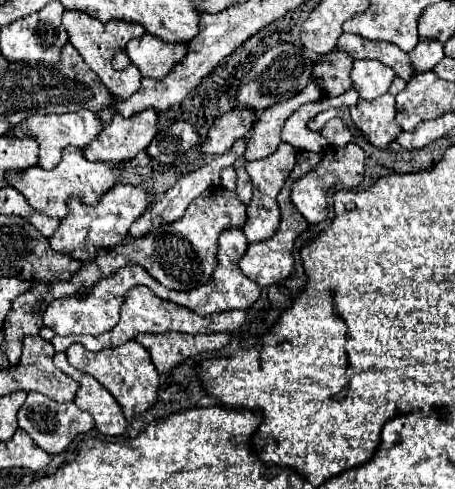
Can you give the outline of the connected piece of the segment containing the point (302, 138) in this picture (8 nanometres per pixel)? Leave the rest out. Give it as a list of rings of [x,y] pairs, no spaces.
[[[350,89],[343,95],[337,97],[325,97],[319,101],[313,101],[311,105],[303,105],[299,107],[289,121],[283,127],[283,141],[291,143],[295,149],[305,149],[305,151],[313,151],[313,153],[323,153],[327,149],[327,141],[315,133],[307,129],[307,121],[313,119],[317,113],[331,109],[331,107],[351,107],[359,100],[358,93],[355,89]]]

